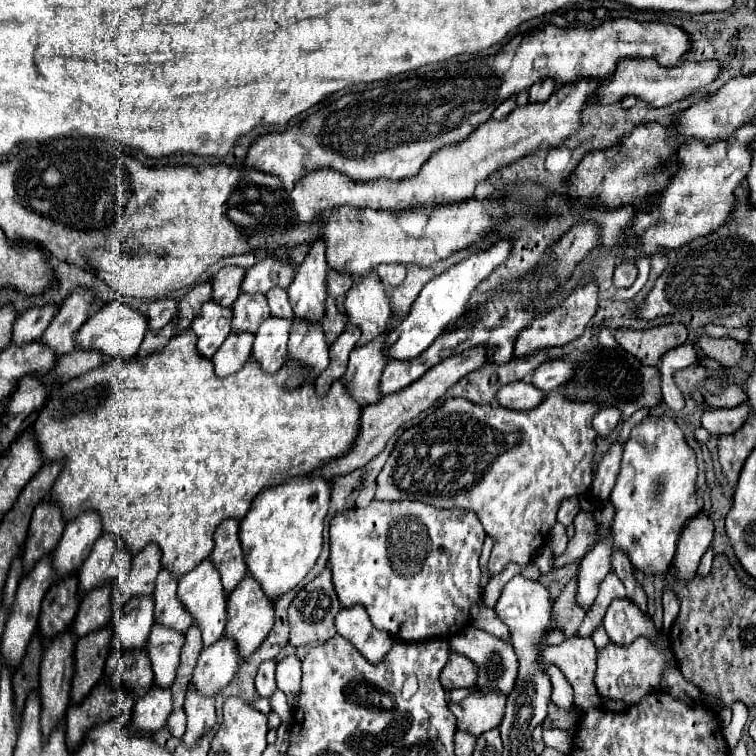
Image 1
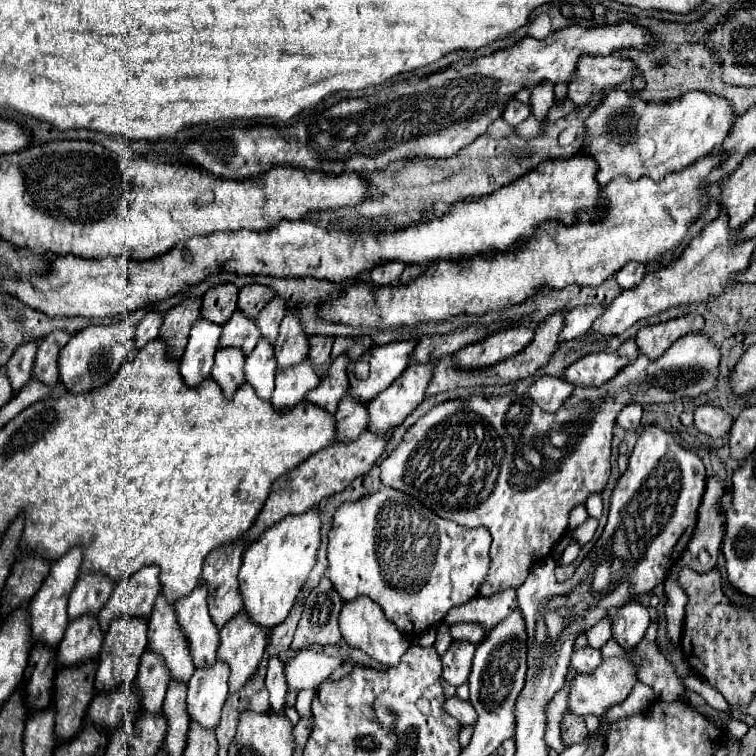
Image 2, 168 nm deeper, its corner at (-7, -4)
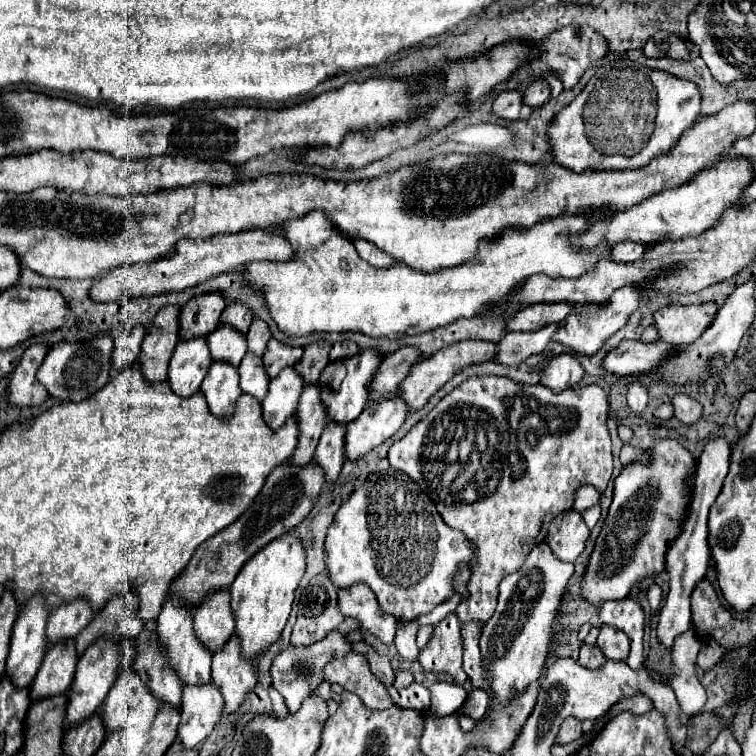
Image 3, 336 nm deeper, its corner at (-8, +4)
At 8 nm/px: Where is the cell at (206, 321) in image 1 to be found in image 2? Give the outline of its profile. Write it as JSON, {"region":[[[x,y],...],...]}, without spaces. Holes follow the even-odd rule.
{"region":[[[198,319],[198,323],[192,327],[186,351],[178,367],[178,373],[188,387],[198,387],[206,379],[210,379],[220,329],[222,327],[206,323],[206,319]]]}

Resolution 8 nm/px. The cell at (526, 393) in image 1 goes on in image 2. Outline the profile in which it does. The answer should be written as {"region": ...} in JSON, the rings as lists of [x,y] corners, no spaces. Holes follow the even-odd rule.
{"region":[[[542,375],[528,389],[530,397],[544,411],[558,411],[558,407],[572,395],[572,391],[574,385],[568,383],[564,377],[550,377],[550,375]]]}

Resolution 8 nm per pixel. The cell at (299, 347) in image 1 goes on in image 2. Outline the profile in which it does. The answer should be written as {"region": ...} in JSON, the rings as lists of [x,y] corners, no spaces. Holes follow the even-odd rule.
{"region":[[[304,359],[300,365],[288,367],[286,371],[278,371],[276,373],[276,389],[274,395],[270,399],[272,407],[276,411],[288,411],[294,405],[298,405],[304,395],[314,389],[320,383],[320,379],[314,373],[314,367],[308,359]]]}

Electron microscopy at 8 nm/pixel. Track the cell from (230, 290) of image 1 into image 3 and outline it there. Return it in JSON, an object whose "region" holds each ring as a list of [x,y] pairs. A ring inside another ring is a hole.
{"region":[[[203,293],[193,297],[183,309],[181,309],[181,337],[201,337],[209,335],[219,325],[219,315],[225,309],[225,297],[223,293]]]}

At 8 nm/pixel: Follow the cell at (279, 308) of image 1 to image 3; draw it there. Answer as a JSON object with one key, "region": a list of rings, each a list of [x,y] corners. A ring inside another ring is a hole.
{"region":[[[255,317],[253,323],[251,323],[251,327],[249,327],[249,331],[247,331],[249,351],[253,351],[253,353],[257,353],[257,355],[263,355],[263,351],[265,351],[269,339],[271,339],[271,329],[269,329],[269,325],[267,325],[263,319]]]}

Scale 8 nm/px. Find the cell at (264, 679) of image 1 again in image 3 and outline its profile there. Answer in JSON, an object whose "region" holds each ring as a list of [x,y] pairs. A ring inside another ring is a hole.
{"region":[[[331,631],[325,639],[309,645],[309,647],[287,647],[283,649],[271,665],[271,679],[273,679],[273,687],[283,695],[289,713],[295,713],[301,703],[311,697],[313,689],[323,681],[323,667],[333,659],[339,657],[339,653],[343,651],[343,655],[347,655],[351,651],[351,645],[345,641],[345,637],[339,631]]]}

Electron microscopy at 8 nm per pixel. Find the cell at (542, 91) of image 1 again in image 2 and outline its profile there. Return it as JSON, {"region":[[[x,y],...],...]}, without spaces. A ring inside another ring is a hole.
{"region":[[[540,83],[532,89],[532,95],[530,95],[530,109],[532,109],[532,115],[542,121],[546,119],[550,107],[554,105],[554,85],[552,83]]]}

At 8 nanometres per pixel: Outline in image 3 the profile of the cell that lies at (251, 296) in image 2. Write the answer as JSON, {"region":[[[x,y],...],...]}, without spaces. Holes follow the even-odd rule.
{"region":[[[231,301],[225,311],[221,313],[221,321],[227,325],[233,325],[235,329],[239,329],[241,333],[247,333],[251,321],[253,321],[253,311],[241,303],[241,301]]]}

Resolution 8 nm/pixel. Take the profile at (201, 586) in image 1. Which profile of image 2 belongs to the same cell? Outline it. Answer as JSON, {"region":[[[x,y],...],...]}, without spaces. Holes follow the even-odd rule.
{"region":[[[202,581],[186,599],[178,599],[176,621],[180,629],[184,629],[194,667],[212,667],[216,663],[218,629],[210,619],[206,587],[202,587]]]}

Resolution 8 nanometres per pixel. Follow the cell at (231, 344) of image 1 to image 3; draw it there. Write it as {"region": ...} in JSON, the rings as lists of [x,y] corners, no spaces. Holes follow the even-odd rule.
{"region":[[[213,363],[201,391],[215,415],[229,417],[235,411],[235,399],[241,395],[237,367],[231,367],[231,363]]]}

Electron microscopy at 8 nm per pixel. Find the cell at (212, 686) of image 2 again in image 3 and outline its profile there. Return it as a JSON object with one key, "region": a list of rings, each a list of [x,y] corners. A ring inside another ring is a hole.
{"region":[[[203,683],[203,687],[183,687],[179,737],[185,749],[197,747],[209,737],[213,727],[223,715],[223,695],[215,683]]]}

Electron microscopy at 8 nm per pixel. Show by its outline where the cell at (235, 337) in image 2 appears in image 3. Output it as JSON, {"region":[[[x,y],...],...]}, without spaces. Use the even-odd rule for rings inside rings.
{"region":[[[219,327],[211,335],[207,335],[207,345],[211,349],[213,361],[229,361],[239,365],[243,355],[247,353],[247,339],[239,335],[235,327]]]}

